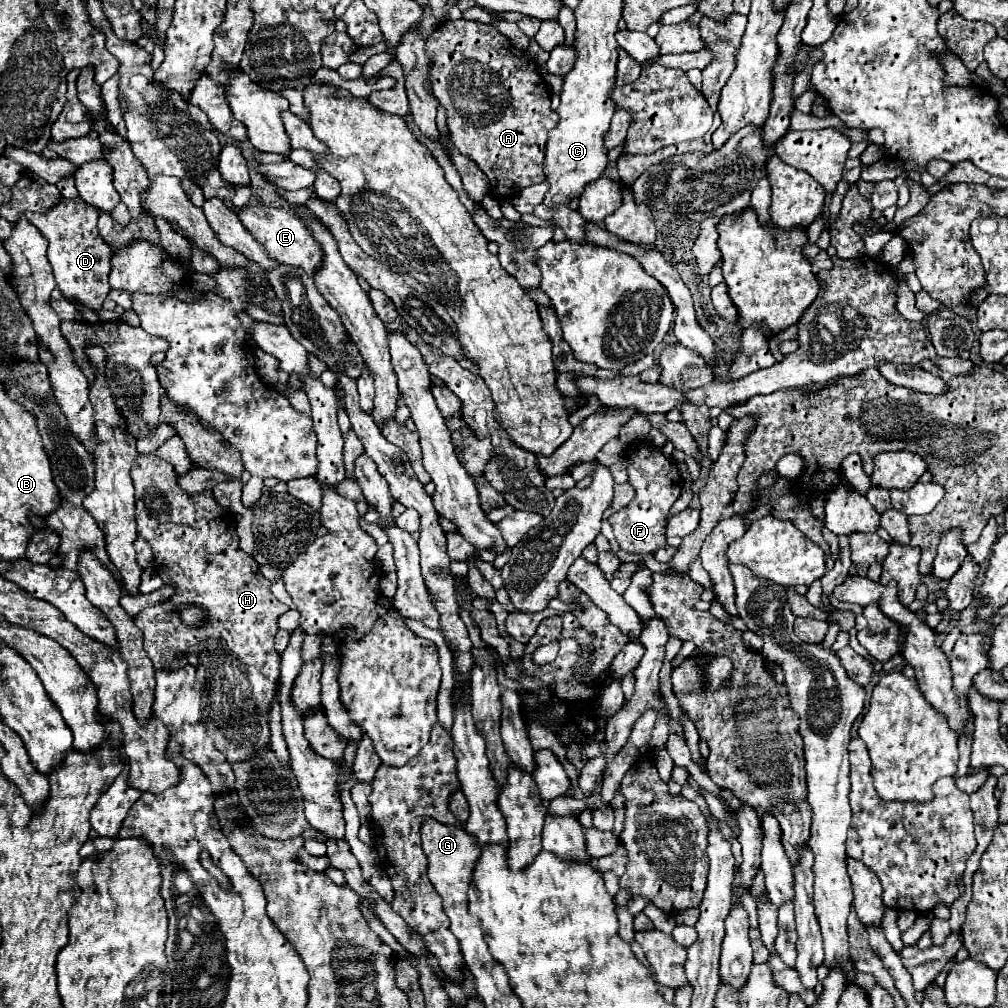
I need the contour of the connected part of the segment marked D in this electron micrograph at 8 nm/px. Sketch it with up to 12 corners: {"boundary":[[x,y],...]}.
{"boundary":[[61,197],[25,213],[49,241],[63,297],[101,309],[113,247],[97,207]]}

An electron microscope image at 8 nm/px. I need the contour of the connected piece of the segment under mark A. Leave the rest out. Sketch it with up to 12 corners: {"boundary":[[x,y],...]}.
{"boundary":[[491,23],[425,41],[451,141],[495,199],[545,179],[537,63]]}

